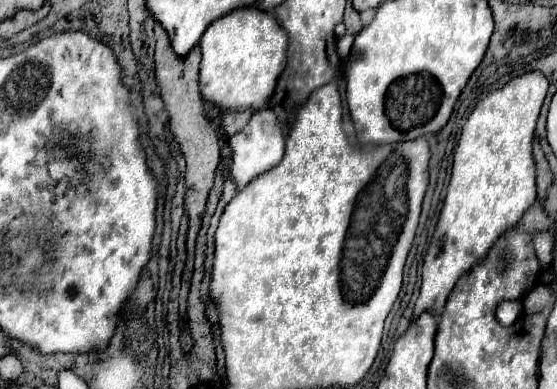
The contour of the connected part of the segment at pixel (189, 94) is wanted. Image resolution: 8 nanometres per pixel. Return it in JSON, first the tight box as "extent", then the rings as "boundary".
{"extent":[155,23,221,353],"boundary":[[[155,23],[155,39],[157,39],[157,49],[155,49],[155,73],[157,73],[157,83],[161,87],[161,97],[165,101],[165,107],[169,111],[169,119],[171,119],[171,131],[175,135],[175,139],[181,145],[181,153],[185,155],[187,161],[187,173],[185,173],[185,181],[187,181],[187,191],[185,191],[185,211],[189,215],[189,233],[187,233],[187,263],[185,263],[185,271],[183,271],[183,281],[181,281],[181,295],[179,295],[179,315],[181,315],[181,347],[185,353],[191,351],[193,347],[193,339],[189,335],[187,329],[187,317],[185,317],[185,309],[187,309],[187,295],[189,295],[189,287],[191,287],[191,275],[193,275],[193,259],[195,259],[195,237],[201,229],[201,219],[205,213],[205,203],[207,203],[207,195],[209,189],[213,187],[213,179],[215,179],[215,169],[217,163],[221,159],[219,155],[219,139],[217,133],[211,125],[211,119],[205,113],[205,99],[199,91],[199,61],[201,61],[201,51],[199,45],[195,45],[185,57],[179,57],[173,49],[171,43],[167,39],[167,31]]]}

